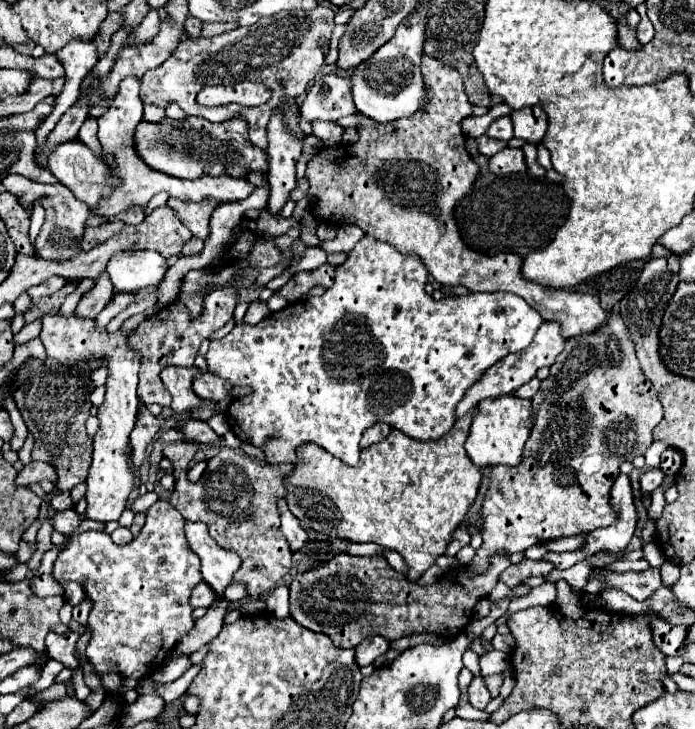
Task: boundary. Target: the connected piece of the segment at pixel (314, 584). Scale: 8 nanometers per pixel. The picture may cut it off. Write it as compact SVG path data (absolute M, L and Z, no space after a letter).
M500 549L490 557L490 565L482 573L472 575L468 565L460 565L446 571L436 583L420 587L392 569L382 555L354 557L342 553L330 563L294 577L290 585L292 617L310 631L326 633L336 647L356 647L372 635L382 635L388 641L412 633L454 637L470 623L476 601L494 589L508 565L510 553Z

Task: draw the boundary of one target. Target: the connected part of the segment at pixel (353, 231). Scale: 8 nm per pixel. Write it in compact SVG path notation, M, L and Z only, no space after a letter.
M342 225L338 229L338 237L334 241L320 243L320 247L324 247L328 253L350 251L362 237L364 237L364 231L360 231L360 227L356 227L356 225Z

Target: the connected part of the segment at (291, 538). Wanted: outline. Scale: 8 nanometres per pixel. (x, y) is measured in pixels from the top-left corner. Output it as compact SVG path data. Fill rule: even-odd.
M284 499L278 501L278 511L280 511L280 519L282 519L282 527L280 529L282 529L284 537L286 537L286 541L290 543L292 551L300 549L306 543L306 539L308 539L306 531L302 529L300 521L290 513L290 509L288 509L288 505L286 505Z

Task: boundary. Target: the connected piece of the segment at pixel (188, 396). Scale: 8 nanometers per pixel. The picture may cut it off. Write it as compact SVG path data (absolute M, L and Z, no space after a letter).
M168 365L168 367L162 369L160 379L162 379L162 383L166 385L166 389L172 395L172 409L174 409L174 413L188 415L190 409L200 405L200 399L192 391L192 379L198 373L200 373L200 369L194 367L194 365L192 367Z

